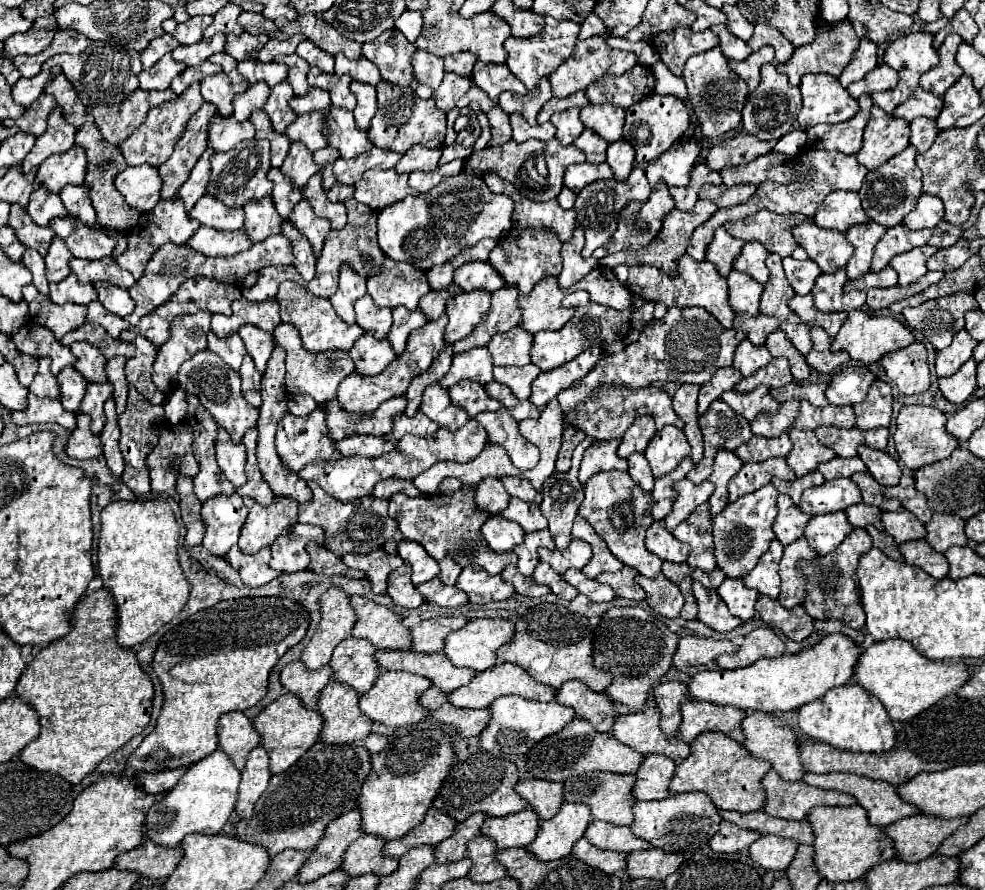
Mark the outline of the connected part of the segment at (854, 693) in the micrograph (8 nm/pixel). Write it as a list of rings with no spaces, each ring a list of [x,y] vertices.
[[[845,684],[829,690],[823,698],[799,708],[799,728],[813,740],[837,746],[849,752],[887,752],[895,744],[895,730],[883,704],[857,684]]]

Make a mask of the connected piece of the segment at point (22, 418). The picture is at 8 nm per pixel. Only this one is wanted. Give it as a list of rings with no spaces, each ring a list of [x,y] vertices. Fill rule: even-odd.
[[[29,394],[27,408],[11,412],[11,418],[19,426],[35,424],[35,422],[57,422],[65,430],[75,428],[75,414],[67,412],[59,400],[49,400],[49,398],[41,400],[41,398],[35,398],[35,394]]]

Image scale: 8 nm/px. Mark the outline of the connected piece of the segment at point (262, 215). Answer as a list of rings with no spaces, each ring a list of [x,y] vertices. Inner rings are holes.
[[[263,198],[259,202],[249,202],[243,206],[245,210],[245,234],[249,234],[249,240],[253,244],[263,242],[271,234],[279,234],[279,226],[283,218],[277,214],[271,198]]]

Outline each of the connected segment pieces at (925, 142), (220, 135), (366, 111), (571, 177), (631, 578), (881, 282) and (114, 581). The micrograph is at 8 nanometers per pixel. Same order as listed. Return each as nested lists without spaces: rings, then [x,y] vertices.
[[[917,118],[917,120],[911,122],[911,138],[909,138],[909,142],[921,154],[921,152],[925,152],[933,144],[937,134],[939,134],[939,130],[935,126],[935,120],[931,120],[931,118]]]
[[[213,116],[209,122],[207,130],[207,140],[209,148],[215,152],[227,152],[235,148],[243,140],[251,140],[255,136],[255,128],[251,122],[237,122],[233,116],[221,118]]]
[[[351,82],[351,90],[357,98],[357,106],[353,110],[355,124],[357,124],[357,130],[365,132],[369,128],[371,118],[377,112],[377,92],[375,92],[375,86],[361,84],[361,82]]]
[[[573,164],[565,170],[565,186],[569,190],[573,190],[575,194],[579,194],[585,186],[589,186],[595,180],[611,180],[613,178],[613,170],[607,164]]]
[[[623,566],[617,572],[603,572],[601,576],[597,576],[597,582],[609,584],[615,590],[615,594],[621,596],[621,598],[641,602],[641,600],[645,600],[645,592],[641,590],[641,586],[635,584],[637,574],[639,572],[633,570],[631,566]]]
[[[887,266],[883,268],[881,272],[869,272],[853,282],[849,282],[845,286],[845,292],[851,292],[851,290],[869,290],[869,288],[889,288],[889,286],[895,286],[897,284],[897,272]]]
[[[165,500],[111,502],[101,510],[97,574],[117,606],[115,640],[121,648],[145,642],[185,606],[189,582],[177,560],[177,540],[179,524]]]

